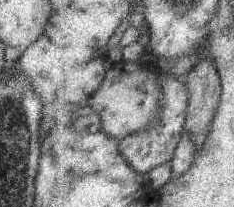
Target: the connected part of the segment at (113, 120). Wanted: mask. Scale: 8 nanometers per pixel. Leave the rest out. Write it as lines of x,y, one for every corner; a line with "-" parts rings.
123,62
121,67
113,67
110,65
107,70
107,75
103,80
102,86
90,97
89,110
97,113
102,119
102,130
107,132
107,135
113,136
115,139
121,141
127,135
146,130
155,118
160,116
160,109
162,108
162,90
158,83
159,70
145,69
139,67
137,63

